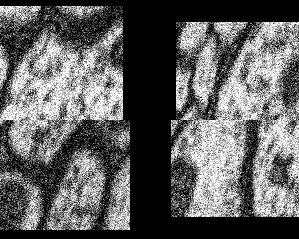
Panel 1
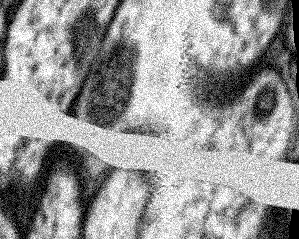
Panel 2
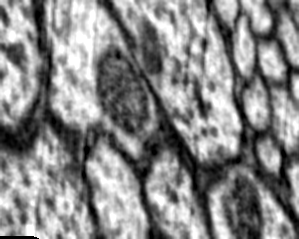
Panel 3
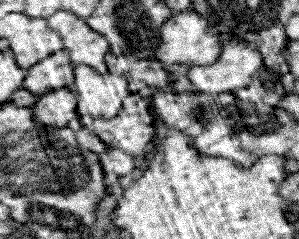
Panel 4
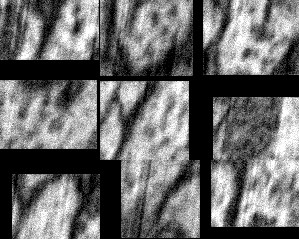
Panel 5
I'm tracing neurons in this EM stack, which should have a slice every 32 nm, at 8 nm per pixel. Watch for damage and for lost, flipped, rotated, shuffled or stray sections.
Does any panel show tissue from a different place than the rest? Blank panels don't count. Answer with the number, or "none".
4

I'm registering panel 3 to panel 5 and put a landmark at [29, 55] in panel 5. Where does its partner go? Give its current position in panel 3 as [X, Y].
[218, 228]

